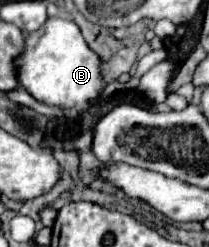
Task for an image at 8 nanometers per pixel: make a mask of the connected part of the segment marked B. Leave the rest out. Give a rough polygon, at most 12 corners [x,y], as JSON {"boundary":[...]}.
{"boundary":[[73,20],[25,36],[19,84],[83,112],[107,86]]}

